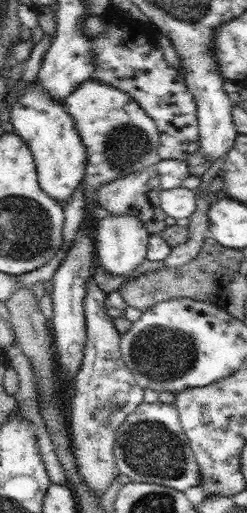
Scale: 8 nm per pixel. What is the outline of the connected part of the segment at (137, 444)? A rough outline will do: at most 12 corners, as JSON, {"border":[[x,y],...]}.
{"border":[[142,401],[116,429],[132,482],[181,492],[200,467],[173,403]]}

